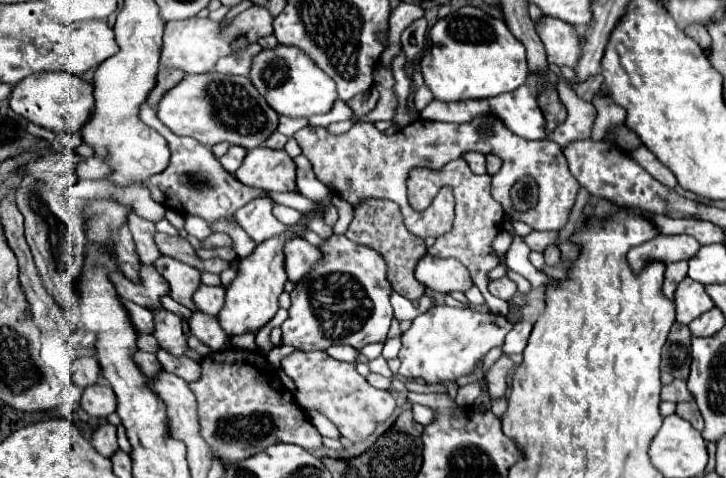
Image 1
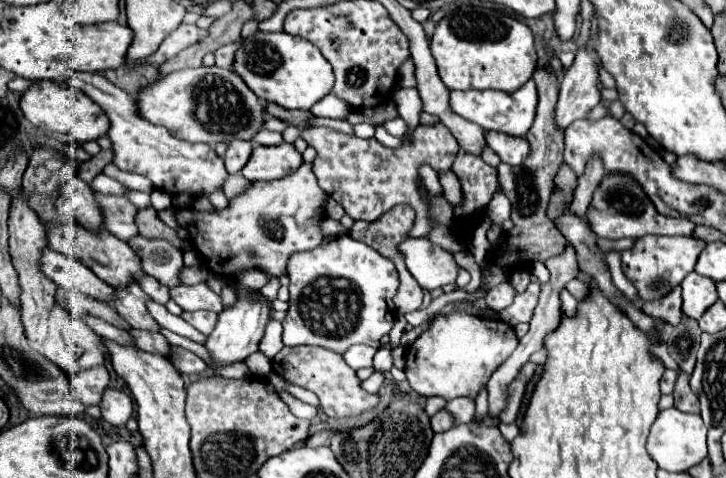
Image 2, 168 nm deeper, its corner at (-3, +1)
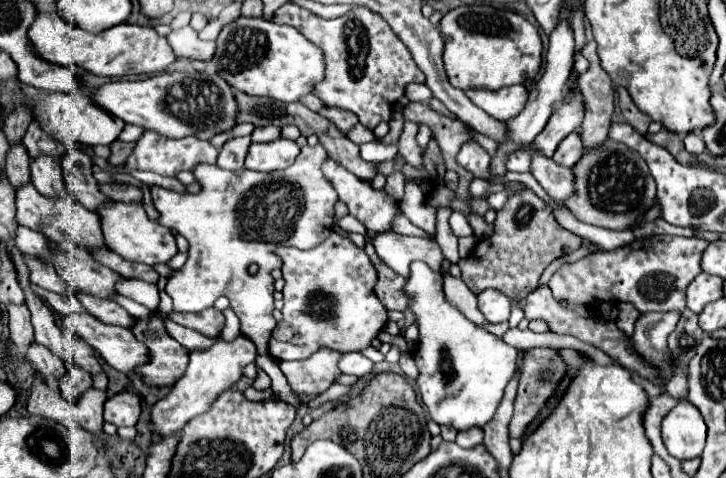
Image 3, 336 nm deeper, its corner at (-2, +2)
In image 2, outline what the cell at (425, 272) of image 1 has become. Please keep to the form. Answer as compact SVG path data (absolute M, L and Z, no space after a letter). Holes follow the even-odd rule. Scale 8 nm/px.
M407 239L399 245L399 251L405 253L407 269L423 289L439 289L457 281L459 265L453 253L433 245L429 239Z

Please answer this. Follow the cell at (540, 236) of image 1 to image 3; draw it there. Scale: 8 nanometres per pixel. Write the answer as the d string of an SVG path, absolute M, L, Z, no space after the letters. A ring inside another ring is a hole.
M522 190L514 194L502 210L496 212L494 220L494 236L490 236L484 244L474 246L468 258L458 262L462 270L464 284L474 292L480 294L486 288L494 288L510 298L510 302L518 302L520 308L526 304L526 296L538 288L538 280L546 266L556 258L570 254L582 246L582 240L562 228L554 216L552 208L540 200L532 190Z

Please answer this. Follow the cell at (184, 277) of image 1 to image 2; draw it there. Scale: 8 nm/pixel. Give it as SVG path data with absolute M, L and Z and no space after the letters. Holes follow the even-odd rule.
M135 237L129 241L129 247L141 257L147 275L155 277L159 283L167 285L169 289L181 285L179 275L181 269L185 267L183 253L177 247L173 247L169 241Z

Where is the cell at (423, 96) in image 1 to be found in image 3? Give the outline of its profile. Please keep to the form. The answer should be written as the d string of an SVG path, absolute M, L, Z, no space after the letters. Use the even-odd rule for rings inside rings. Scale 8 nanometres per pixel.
M406 121L398 140L398 152L417 170L423 168L423 151L416 141L418 123Z

